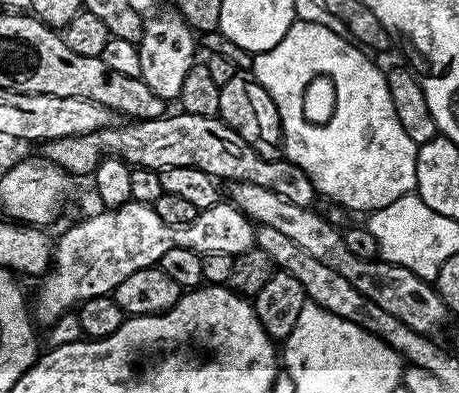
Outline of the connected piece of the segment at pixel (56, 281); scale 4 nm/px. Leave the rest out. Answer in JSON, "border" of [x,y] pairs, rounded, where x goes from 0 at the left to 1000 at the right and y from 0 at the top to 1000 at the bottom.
{"border":[[[283,511],[264,527],[216,537],[214,547],[203,547],[196,557],[185,557],[179,567],[146,580],[133,601],[122,601],[113,677],[87,712],[87,720],[92,718],[89,733],[81,740],[76,812],[83,824],[113,827],[153,786],[187,771],[194,761],[244,746],[268,712],[285,705],[285,695],[298,692],[301,684],[344,677],[355,644],[364,644],[364,634],[397,628],[399,634],[416,634],[436,651],[460,644],[495,644],[510,651],[527,649],[532,639],[553,636],[556,628],[553,570],[540,550],[499,511],[477,511],[447,537],[431,537],[425,562],[397,578],[364,573],[364,562],[353,562],[346,542],[338,542],[333,524],[320,517]]]}

